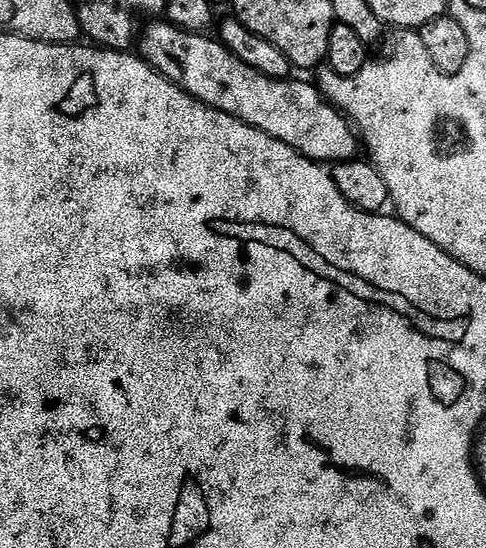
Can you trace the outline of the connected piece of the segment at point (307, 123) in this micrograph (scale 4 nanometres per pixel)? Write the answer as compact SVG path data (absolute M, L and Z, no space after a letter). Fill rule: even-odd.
M154 23L142 41L141 56L146 64L173 81L178 88L193 97L199 105L208 106L215 113L225 113L227 118L242 122L243 126L257 129L264 137L272 140L280 139L280 143L288 143L300 155L319 163L337 163L339 161L352 161L359 156L360 141L349 121L343 117L342 112L335 109L322 95L317 84L309 85L306 81L272 81L260 71L248 67L232 51L228 51L221 40L209 41L209 36L198 33L188 33L184 29L169 23Z

